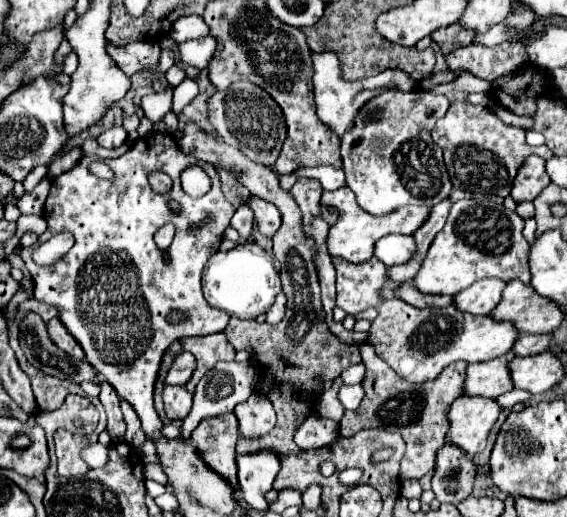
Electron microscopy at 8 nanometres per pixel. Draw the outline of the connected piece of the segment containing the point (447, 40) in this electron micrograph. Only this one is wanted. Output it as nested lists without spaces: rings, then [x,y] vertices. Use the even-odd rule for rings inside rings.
[[[456,24],[448,26],[448,28],[440,28],[432,34],[432,40],[440,46],[444,58],[454,52],[456,48],[462,48],[462,46],[468,46],[474,38],[468,36],[468,32],[460,32],[460,28],[456,28]]]

